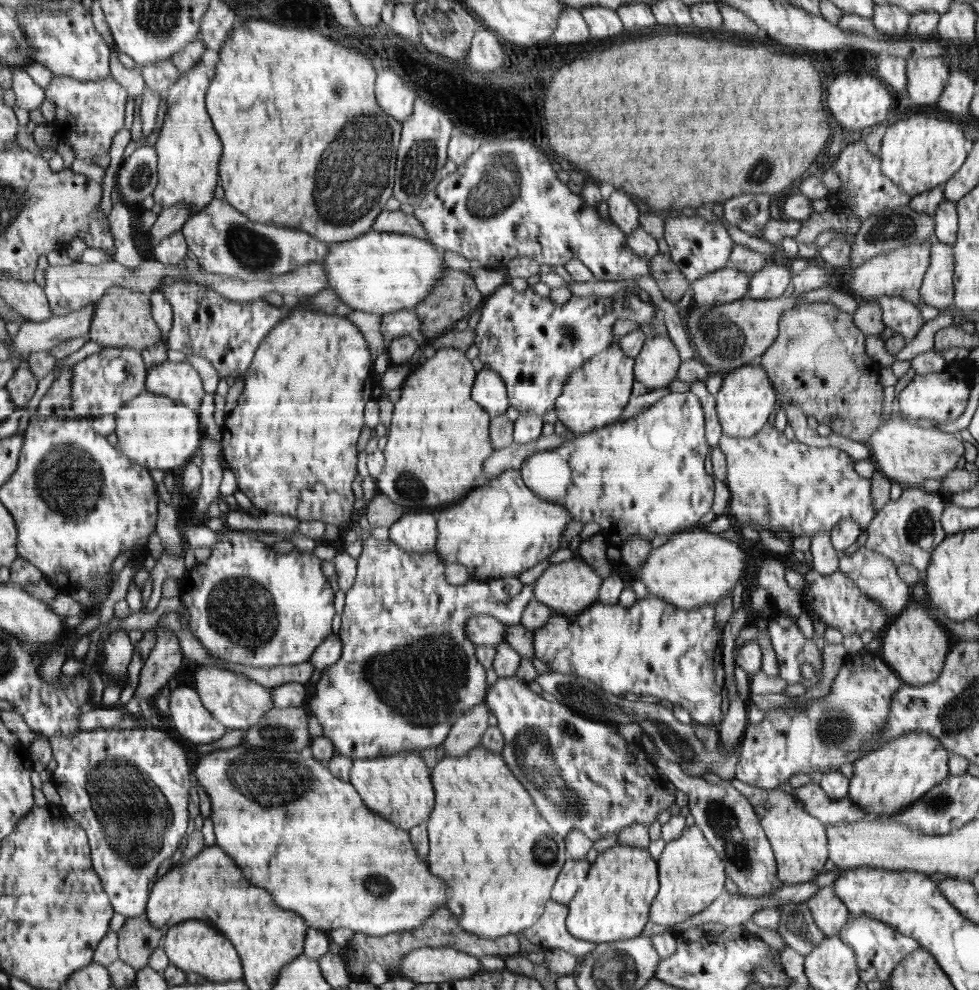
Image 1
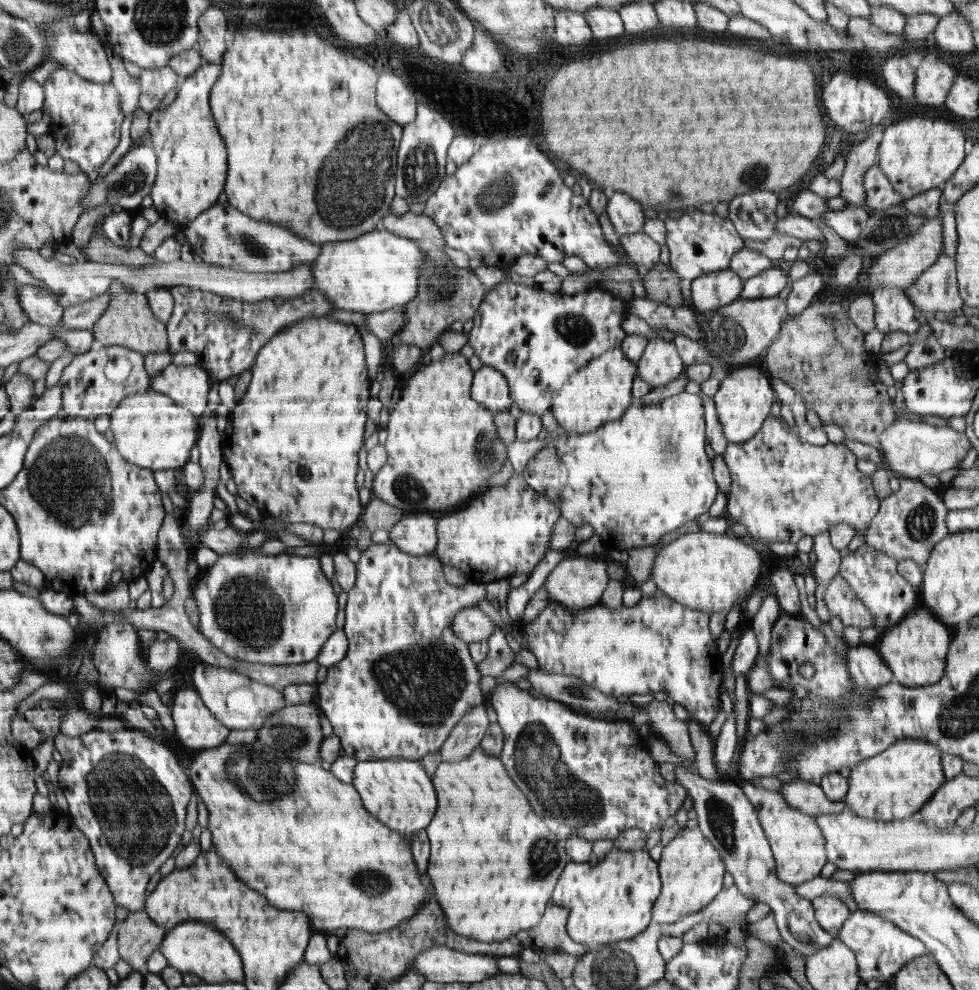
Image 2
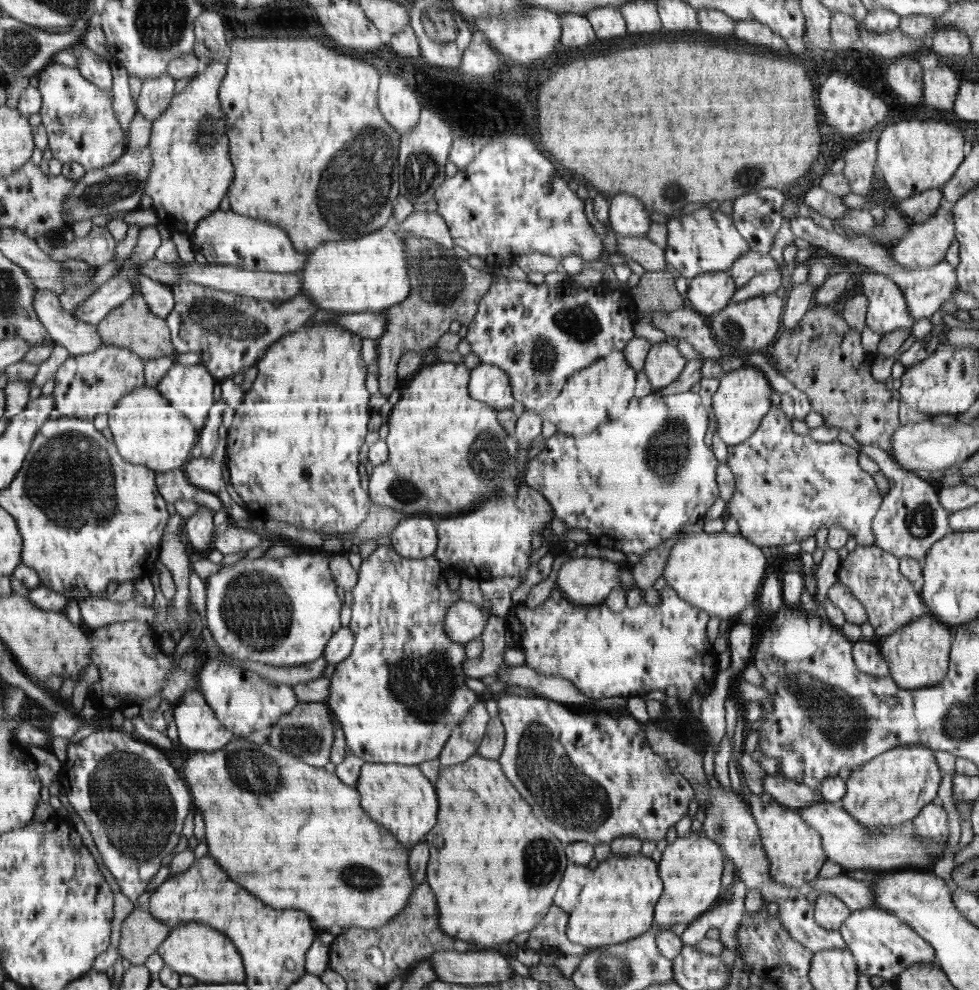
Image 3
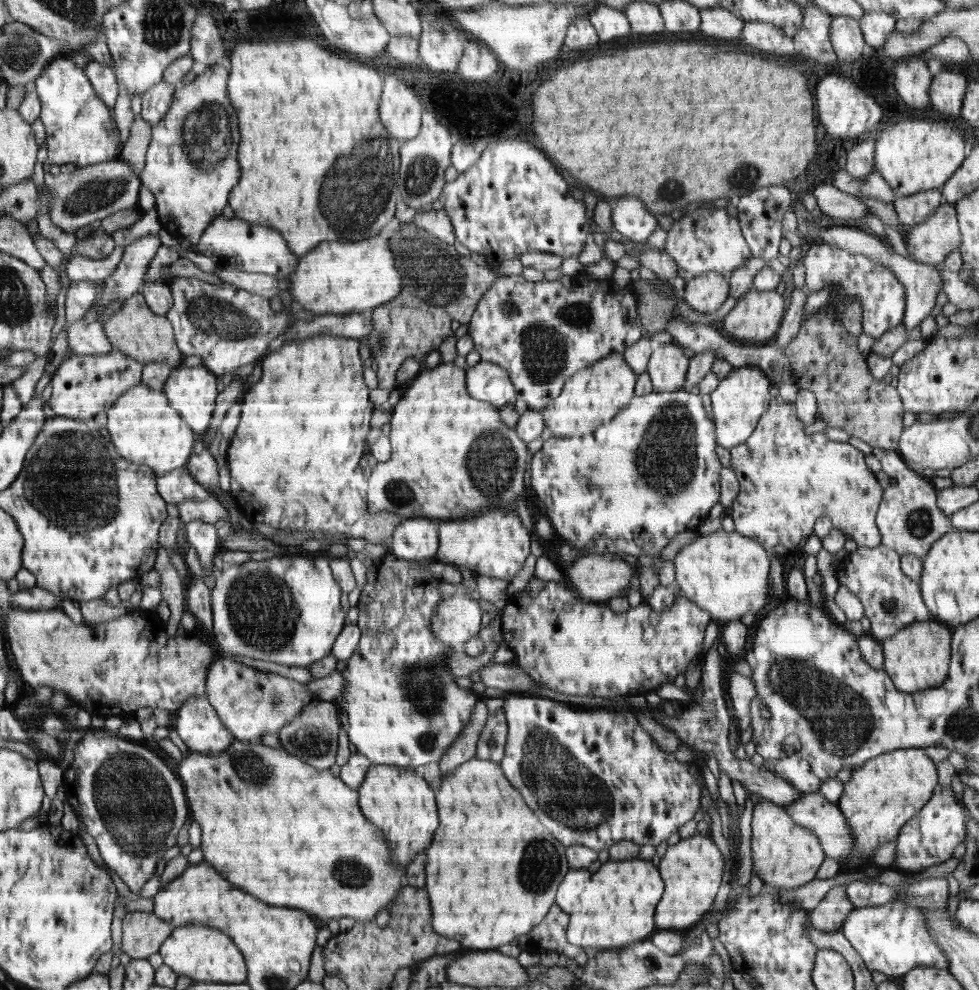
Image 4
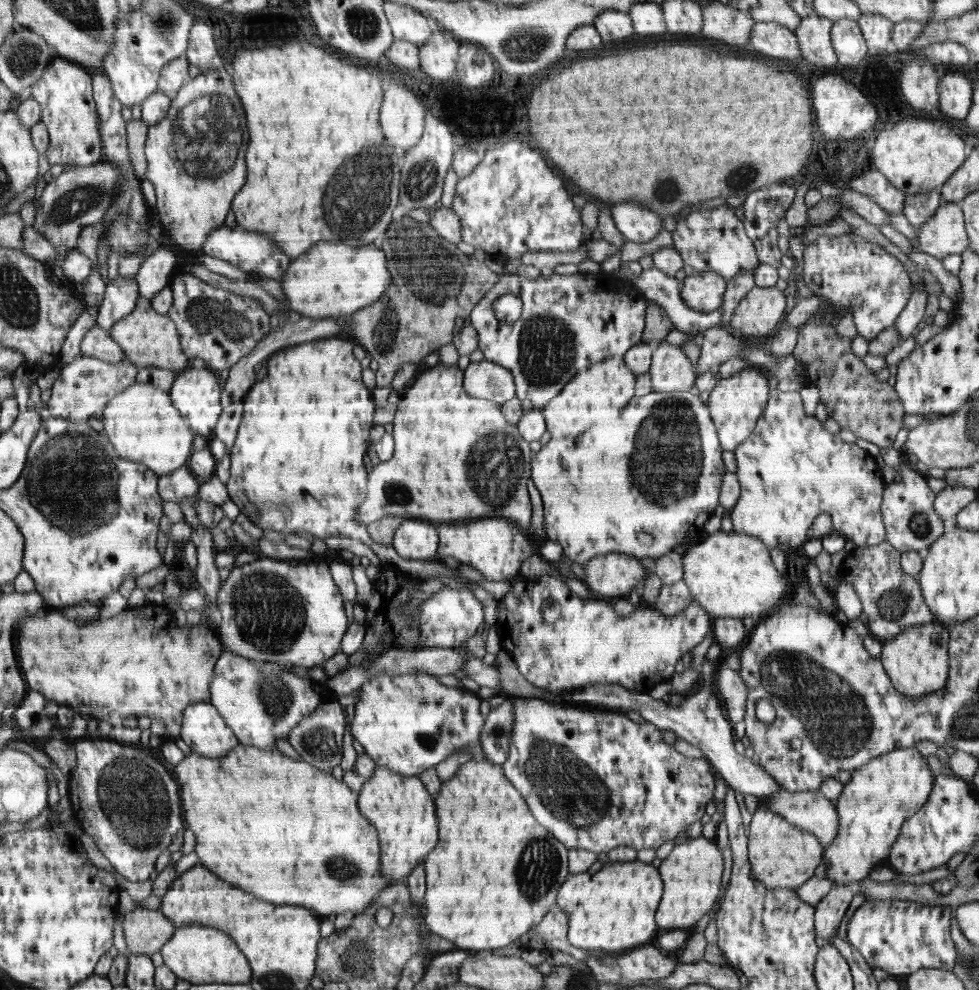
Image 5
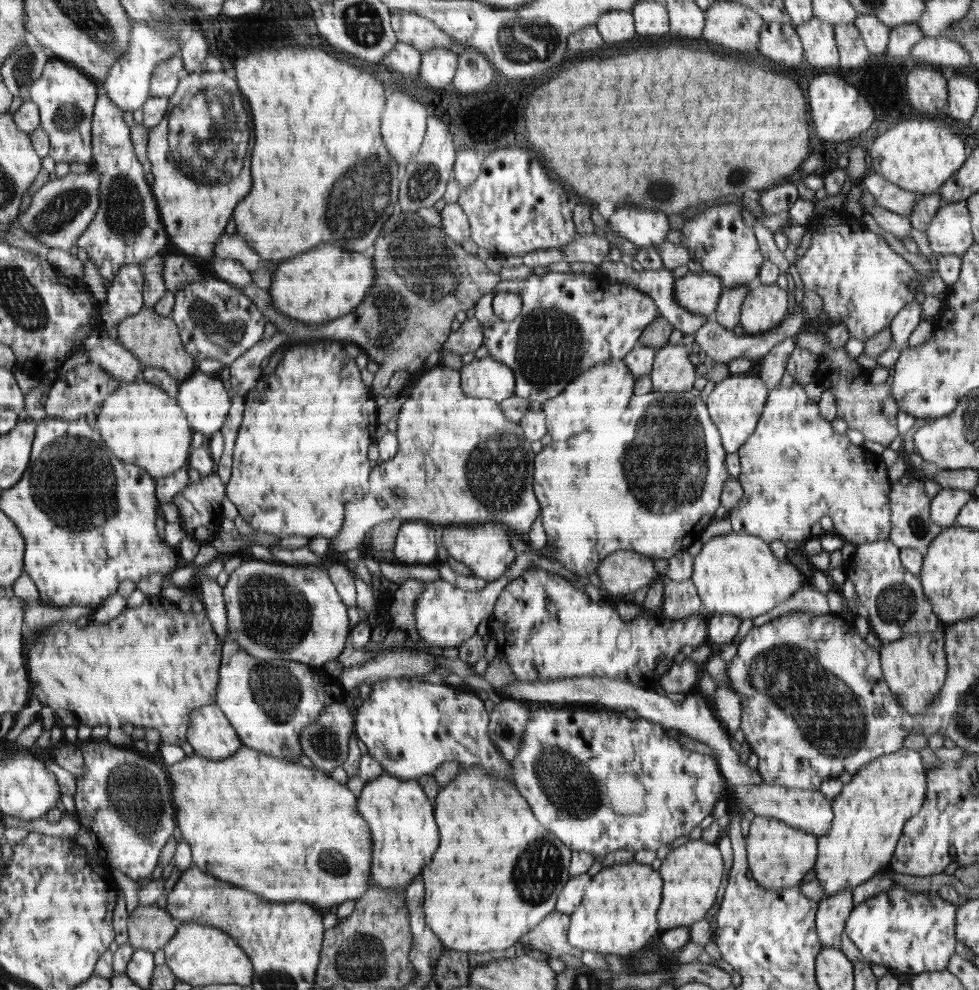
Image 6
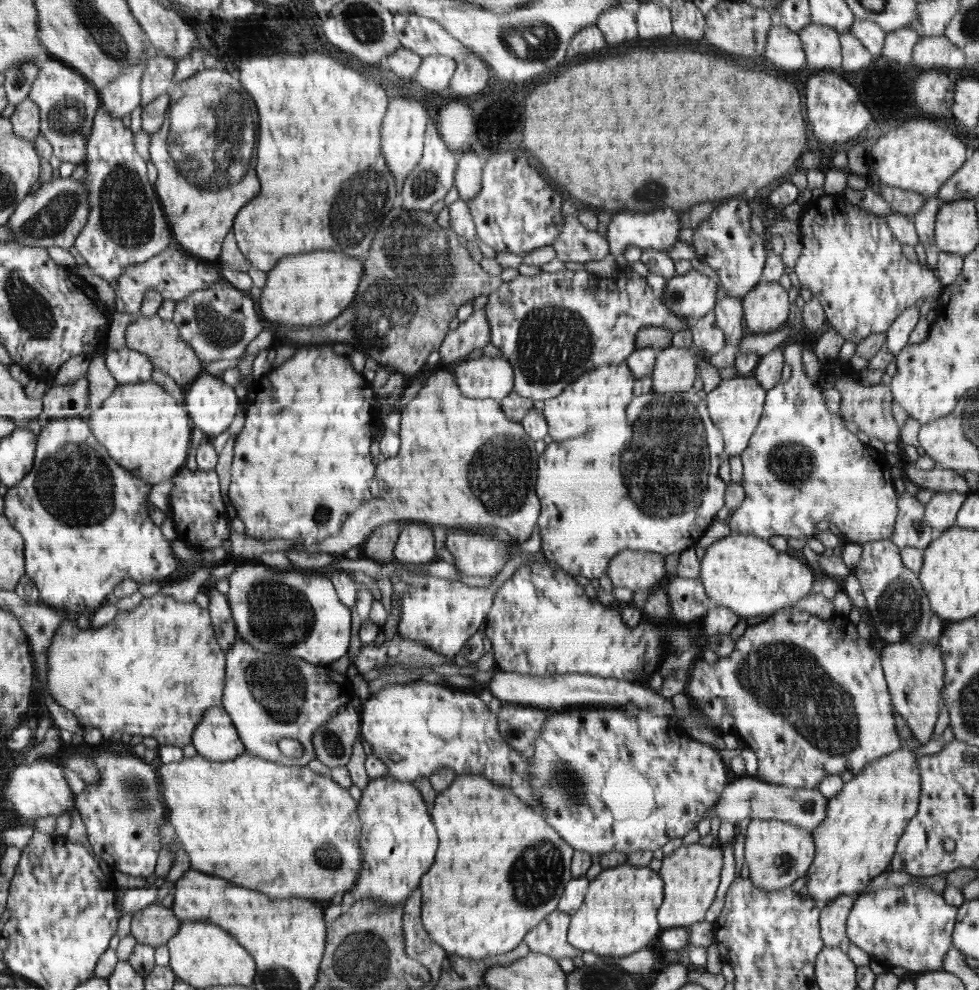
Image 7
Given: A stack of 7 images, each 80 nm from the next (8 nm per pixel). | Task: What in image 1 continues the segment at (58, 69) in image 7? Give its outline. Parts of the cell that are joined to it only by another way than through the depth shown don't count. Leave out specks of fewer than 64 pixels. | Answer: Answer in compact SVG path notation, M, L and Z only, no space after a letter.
M112 74L98 81L80 81L55 75L51 79L45 89L45 98L52 100L56 106L54 123L60 130L60 137L73 146L75 158L92 163L92 156L109 154L114 136L124 129L126 90L112 78Z

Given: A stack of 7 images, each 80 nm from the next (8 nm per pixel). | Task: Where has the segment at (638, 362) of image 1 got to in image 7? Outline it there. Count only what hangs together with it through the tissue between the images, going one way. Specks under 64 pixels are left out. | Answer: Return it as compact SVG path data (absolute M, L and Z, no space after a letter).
M666 348L657 353L652 390L656 393L688 392L696 382L697 358L686 348Z

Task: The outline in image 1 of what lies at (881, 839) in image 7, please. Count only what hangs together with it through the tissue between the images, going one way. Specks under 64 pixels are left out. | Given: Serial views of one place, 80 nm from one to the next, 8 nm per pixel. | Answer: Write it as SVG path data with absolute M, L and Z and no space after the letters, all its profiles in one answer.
M913 732L900 735L854 762L848 796L862 812L882 819L892 819L949 775L949 755L940 741L931 734Z

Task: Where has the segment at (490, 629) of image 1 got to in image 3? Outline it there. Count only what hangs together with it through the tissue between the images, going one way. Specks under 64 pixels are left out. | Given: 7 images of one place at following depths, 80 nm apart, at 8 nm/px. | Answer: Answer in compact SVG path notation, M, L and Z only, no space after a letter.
M460 600L449 609L445 618L445 631L453 641L466 644L484 634L486 618L480 608L474 604Z

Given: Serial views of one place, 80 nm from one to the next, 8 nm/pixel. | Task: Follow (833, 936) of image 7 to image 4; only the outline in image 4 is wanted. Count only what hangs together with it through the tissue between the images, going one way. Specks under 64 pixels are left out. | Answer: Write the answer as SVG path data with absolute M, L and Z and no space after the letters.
M843 885L832 887L816 908L810 910L811 925L822 932L839 932L854 908Z

